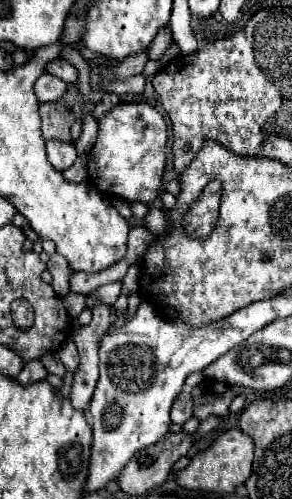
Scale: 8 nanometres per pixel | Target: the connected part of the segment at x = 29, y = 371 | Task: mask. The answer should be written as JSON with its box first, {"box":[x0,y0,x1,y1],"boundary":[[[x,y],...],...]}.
{"box":[17,360,49,386],"boundary":[[[29,360],[29,362],[25,362],[23,370],[19,372],[17,382],[23,384],[23,386],[27,386],[27,384],[31,384],[31,382],[43,380],[47,374],[49,374],[49,372],[47,372],[47,368],[41,364],[41,360]]]}

